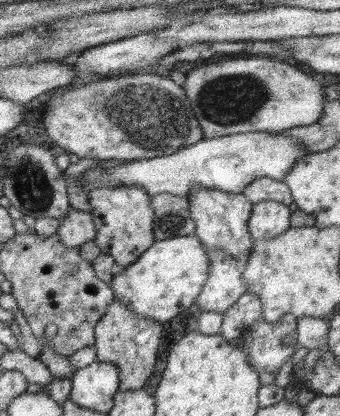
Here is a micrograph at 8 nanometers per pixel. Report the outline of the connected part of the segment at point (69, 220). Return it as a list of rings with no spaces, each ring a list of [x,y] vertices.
[[[71,207],[69,212],[60,220],[58,226],[60,241],[67,247],[79,247],[87,241],[93,241],[97,231],[93,217],[88,212]]]

